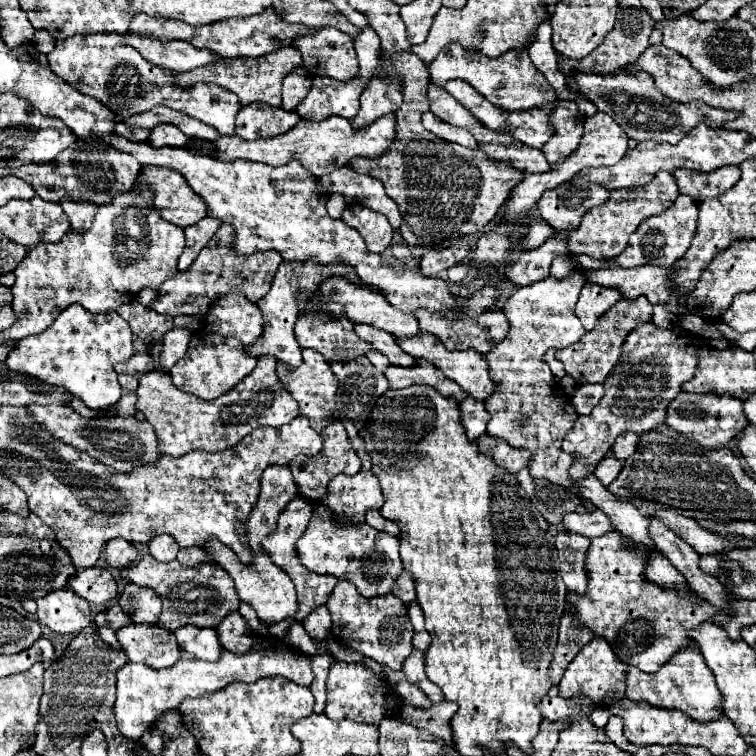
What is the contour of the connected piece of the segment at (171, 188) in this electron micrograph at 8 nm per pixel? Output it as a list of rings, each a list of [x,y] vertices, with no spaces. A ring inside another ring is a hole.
[[[145,166],[137,180],[153,190],[153,208],[163,220],[187,228],[207,216],[207,204],[203,198],[197,196],[183,176],[173,168]]]

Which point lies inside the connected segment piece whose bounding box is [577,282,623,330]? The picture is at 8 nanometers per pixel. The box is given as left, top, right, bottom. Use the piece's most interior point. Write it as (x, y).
(594, 300)

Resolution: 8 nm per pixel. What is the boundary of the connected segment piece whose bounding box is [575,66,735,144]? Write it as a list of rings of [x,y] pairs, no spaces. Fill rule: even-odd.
[[[623,66],[619,72],[613,74],[577,72],[575,84],[581,96],[593,102],[599,112],[609,114],[625,130],[625,134],[629,138],[635,138],[637,142],[657,140],[657,142],[677,144],[699,122],[709,124],[711,128],[723,128],[727,122],[735,120],[735,112],[725,112],[723,108],[719,110],[707,104],[675,102],[663,96],[663,92],[657,92],[655,82],[651,80],[651,76],[647,76],[647,72],[627,72],[627,66]]]

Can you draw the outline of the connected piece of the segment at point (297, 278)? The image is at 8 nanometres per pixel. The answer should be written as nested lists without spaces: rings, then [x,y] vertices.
[[[307,260],[303,264],[281,264],[273,282],[271,282],[269,294],[257,302],[257,306],[263,312],[263,320],[265,320],[263,336],[253,346],[247,346],[245,352],[255,356],[255,358],[263,356],[263,354],[269,354],[269,356],[275,356],[275,360],[279,360],[279,362],[299,366],[301,364],[301,348],[299,348],[299,344],[295,340],[295,334],[293,334],[293,326],[295,326],[295,320],[297,320],[297,300],[295,298],[297,298],[299,292],[315,292],[315,288],[327,276],[347,276],[355,284],[361,284],[359,278],[355,276],[355,272],[347,264],[319,266],[319,264],[313,264],[313,260]]]

